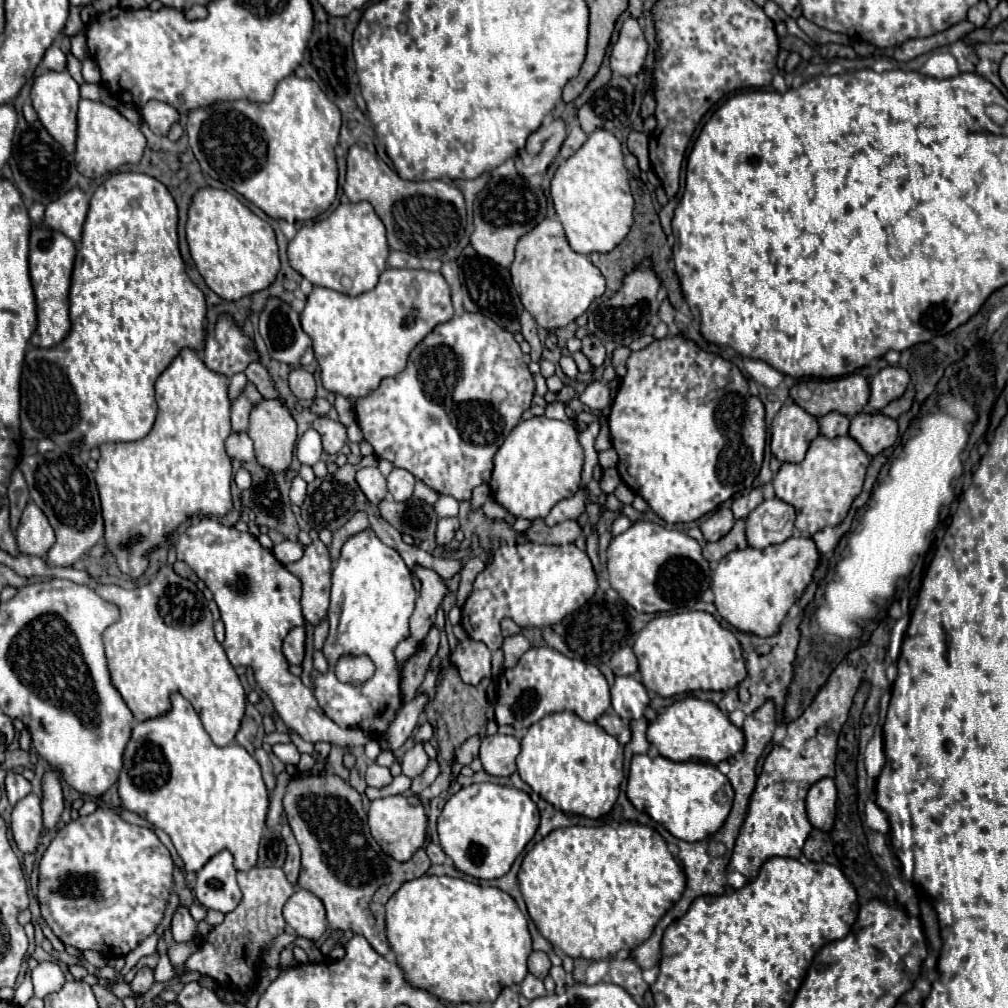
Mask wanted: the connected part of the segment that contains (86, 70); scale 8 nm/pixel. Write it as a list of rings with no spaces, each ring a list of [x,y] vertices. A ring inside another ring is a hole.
[[[87,57],[85,61],[83,61],[83,79],[87,81],[87,83],[99,83],[101,81],[101,73],[99,73],[99,67],[97,67],[97,63],[91,59],[91,57]]]

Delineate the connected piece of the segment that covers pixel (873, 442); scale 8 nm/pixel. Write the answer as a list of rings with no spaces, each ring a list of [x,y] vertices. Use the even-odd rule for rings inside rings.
[[[859,413],[851,419],[849,435],[865,453],[877,455],[897,441],[897,419],[883,413]]]

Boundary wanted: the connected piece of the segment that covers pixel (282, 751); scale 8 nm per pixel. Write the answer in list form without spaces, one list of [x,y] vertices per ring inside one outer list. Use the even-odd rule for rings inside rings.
[[[287,743],[287,745],[273,745],[273,753],[285,763],[285,765],[295,765],[299,763],[299,751],[293,743]]]

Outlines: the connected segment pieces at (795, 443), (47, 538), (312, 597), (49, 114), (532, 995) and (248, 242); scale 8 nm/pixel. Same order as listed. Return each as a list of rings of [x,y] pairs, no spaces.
[[[787,403],[779,409],[771,423],[771,451],[779,461],[799,463],[817,435],[817,417],[803,411],[797,403]]]
[[[27,503],[21,523],[17,527],[17,547],[19,553],[23,555],[35,555],[35,557],[45,557],[47,551],[55,543],[55,533],[43,515],[43,511],[35,503]]]
[[[315,529],[309,530],[311,543],[305,547],[305,553],[299,561],[287,563],[287,571],[297,575],[303,585],[303,617],[307,623],[317,625],[329,607],[329,587],[331,587],[331,557],[329,549],[321,543]]]
[[[45,71],[39,77],[35,77],[31,87],[31,101],[33,109],[39,115],[39,121],[45,125],[49,135],[59,141],[65,151],[75,149],[75,137],[77,137],[77,103],[79,103],[79,85],[69,75],[69,71]]]
[[[527,973],[527,977],[519,983],[519,993],[525,997],[525,999],[537,999],[537,997],[543,997],[545,995],[545,987],[543,987],[543,981],[537,979],[535,975]]]
[[[201,187],[191,197],[187,217],[187,243],[197,271],[211,291],[227,301],[237,301],[257,293],[275,281],[279,271],[277,243],[273,227],[245,207],[225,189]]]

